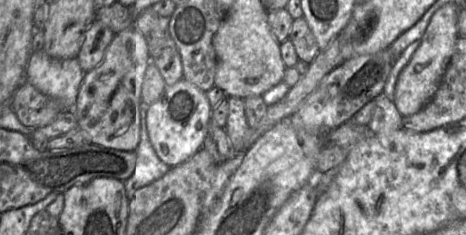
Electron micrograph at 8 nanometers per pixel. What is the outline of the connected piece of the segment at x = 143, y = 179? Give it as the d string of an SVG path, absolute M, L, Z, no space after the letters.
M141 102L140 114L140 141L135 149L136 165L132 175L124 182L127 198L133 198L135 192L143 186L160 179L170 167L156 155L147 132L146 106Z

